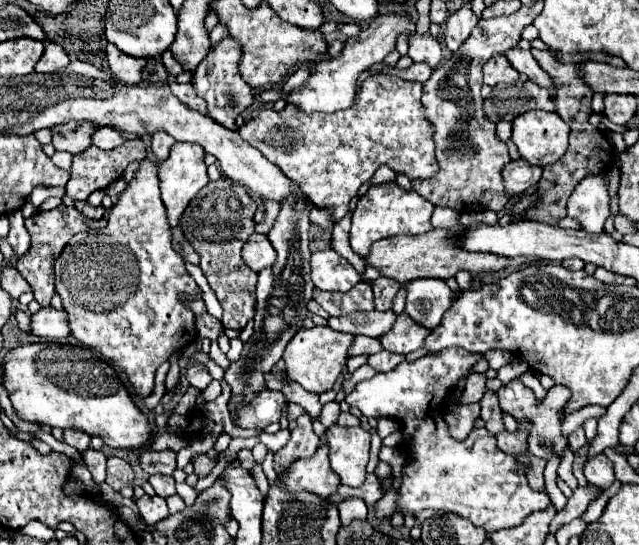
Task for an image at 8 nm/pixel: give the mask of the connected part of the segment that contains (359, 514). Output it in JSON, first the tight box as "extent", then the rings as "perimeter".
{"extent":[338,498,368,526],"perimeter":[[[346,498],[344,502],[338,504],[338,510],[340,510],[340,520],[344,526],[348,526],[352,520],[366,520],[366,514],[368,514],[368,508],[364,504],[362,498]]]}

